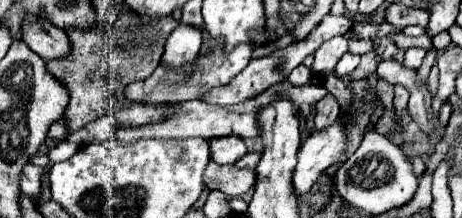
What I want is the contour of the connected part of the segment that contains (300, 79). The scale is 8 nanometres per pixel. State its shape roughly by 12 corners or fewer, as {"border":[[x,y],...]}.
{"border":[[298,65],[288,81],[292,85],[306,85],[312,71]]}

